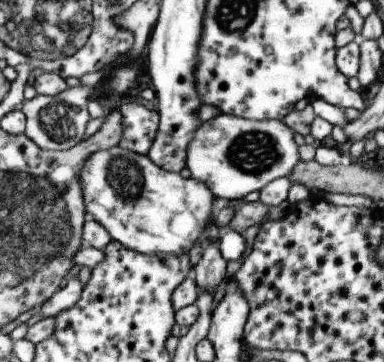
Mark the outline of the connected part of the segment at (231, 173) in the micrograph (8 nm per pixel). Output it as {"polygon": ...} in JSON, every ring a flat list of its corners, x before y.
{"polygon":[[219,114,208,122,200,123,189,142,185,167,190,171,190,178,204,183,214,198,242,201,248,193,260,192,268,183,289,177,299,163,301,153,293,137,293,132,281,120,248,120,242,116]]}

